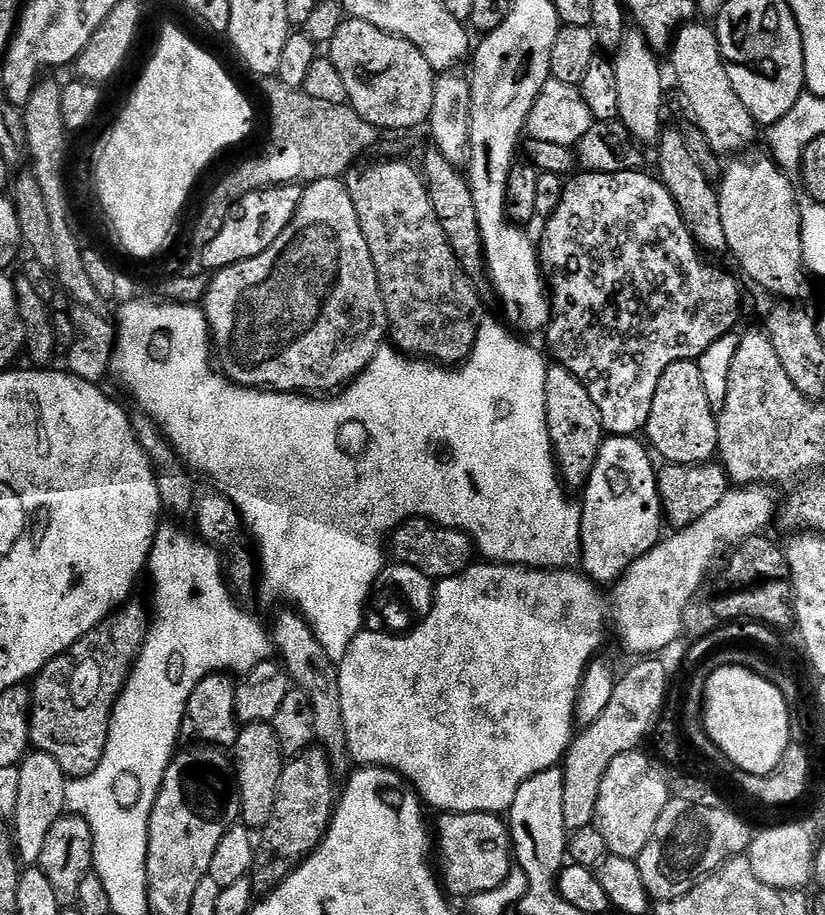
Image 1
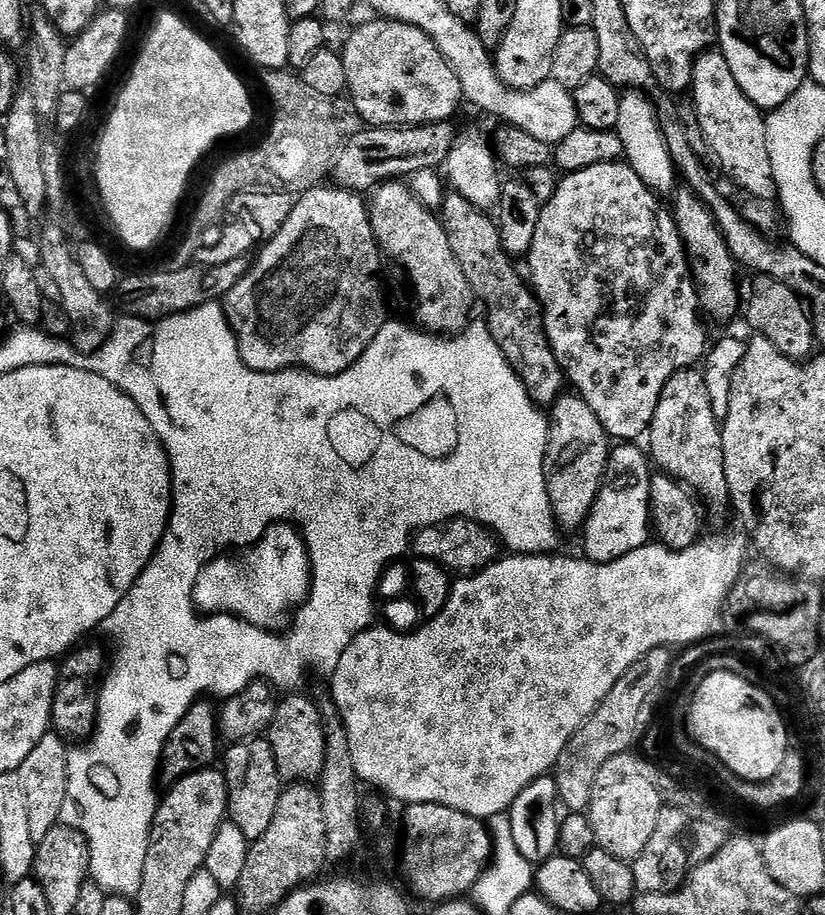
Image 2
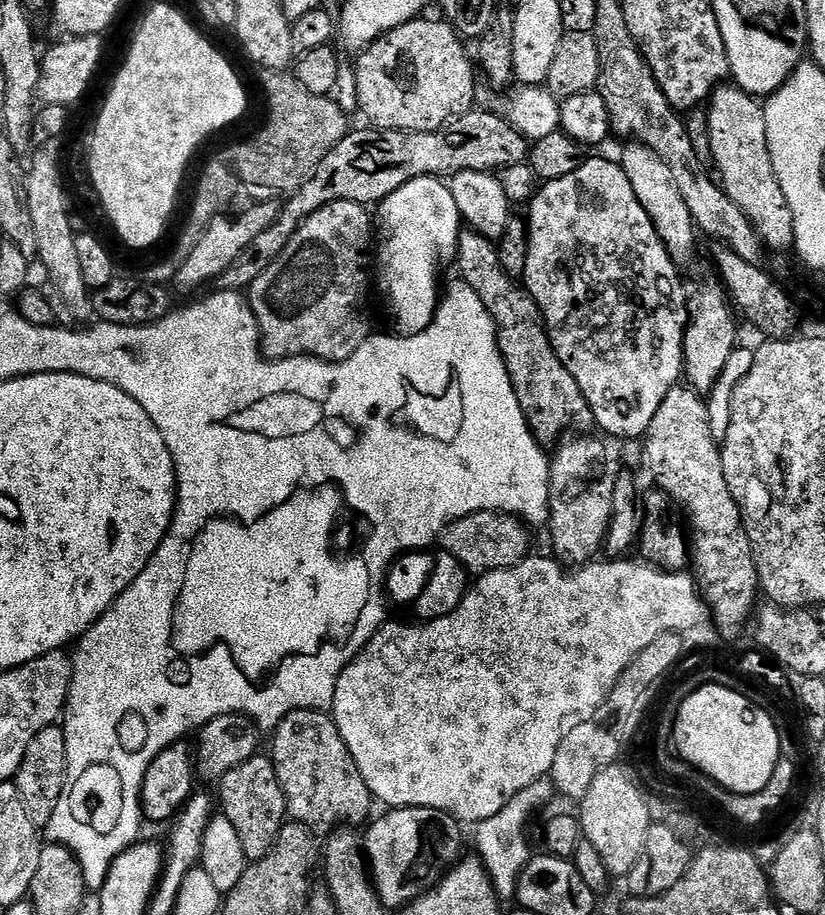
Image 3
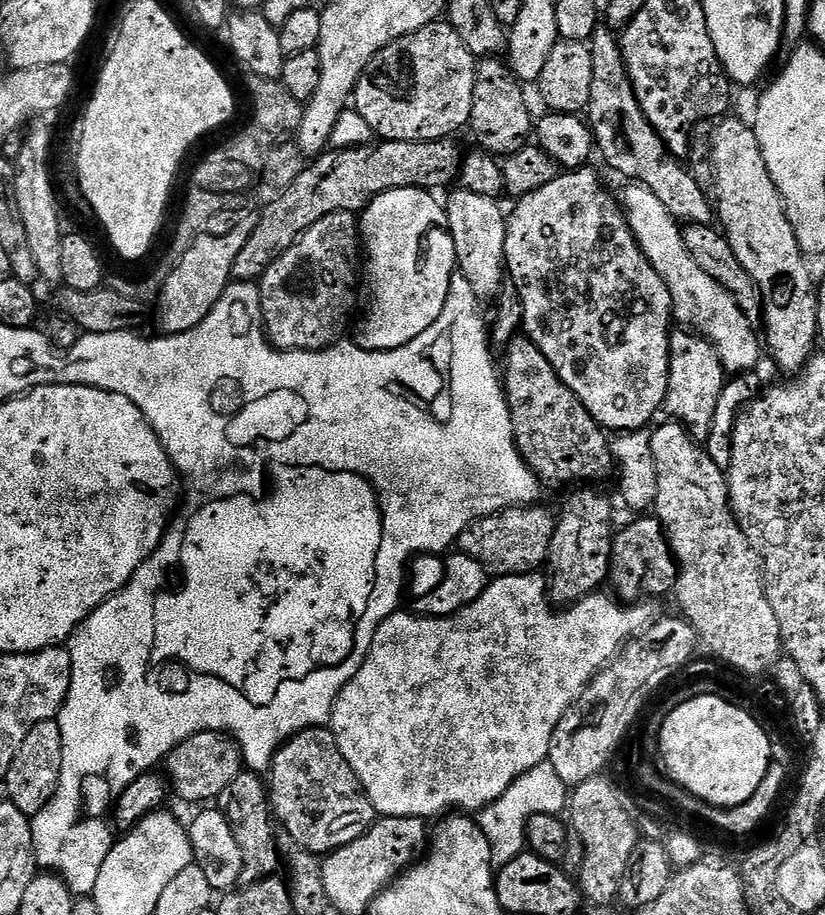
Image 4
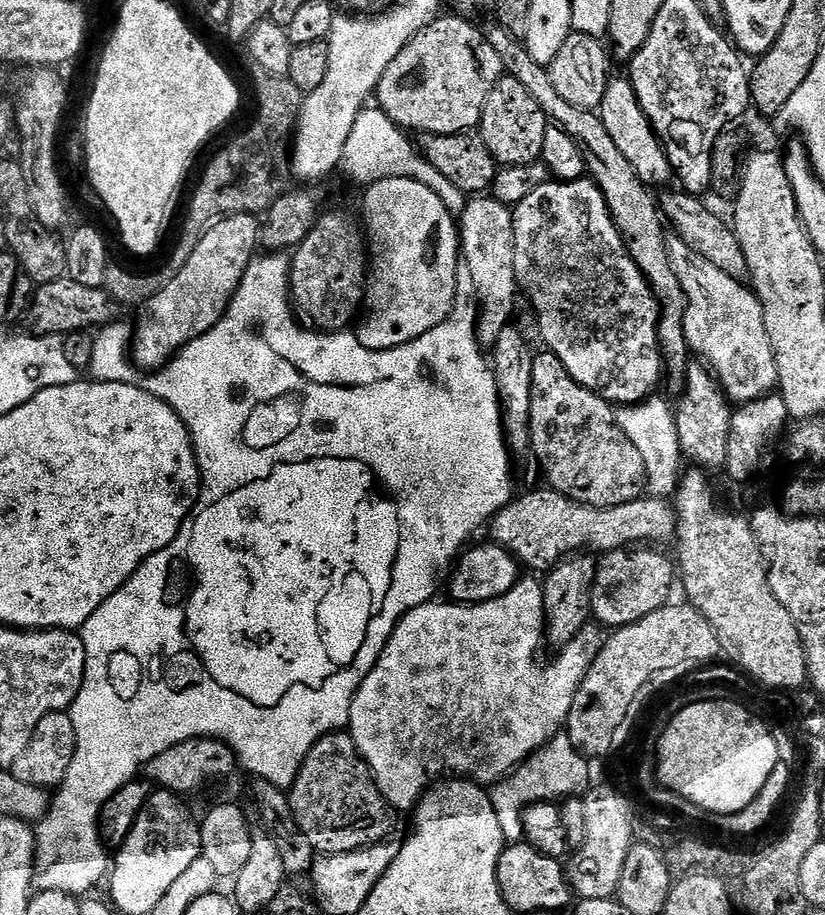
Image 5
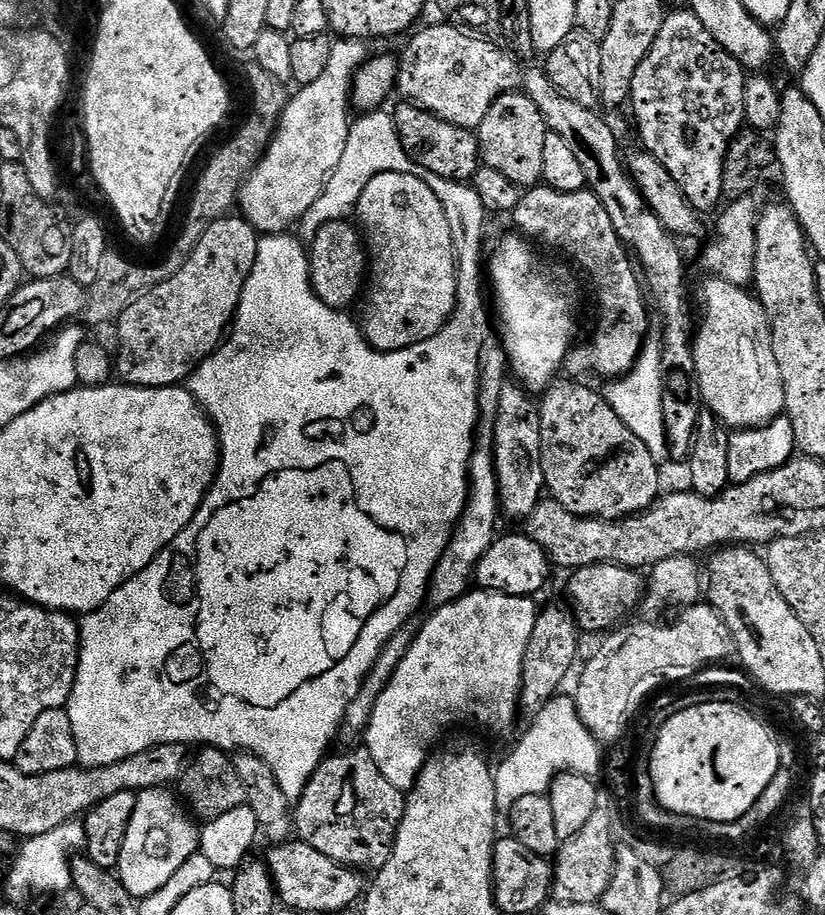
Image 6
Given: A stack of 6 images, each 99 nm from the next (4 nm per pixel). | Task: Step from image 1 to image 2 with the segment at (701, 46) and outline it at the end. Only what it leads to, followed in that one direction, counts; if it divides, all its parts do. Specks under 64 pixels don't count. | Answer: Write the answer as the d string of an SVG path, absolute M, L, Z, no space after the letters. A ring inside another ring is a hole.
M709 50L696 57L696 63L692 65L691 96L700 132L704 135L705 142L712 147L721 170L754 199L772 200L776 195L776 188L771 176L770 154L764 133L766 116L746 98L723 52Z

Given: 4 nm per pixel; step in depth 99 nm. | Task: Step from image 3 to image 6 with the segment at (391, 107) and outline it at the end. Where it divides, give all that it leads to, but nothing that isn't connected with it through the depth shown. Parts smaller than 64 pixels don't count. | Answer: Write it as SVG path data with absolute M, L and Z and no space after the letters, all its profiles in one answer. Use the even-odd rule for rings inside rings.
M441 22L433 28L424 28L404 48L404 53L399 53L398 63L400 73L396 79L399 95L405 101L411 102L430 112L438 119L453 123L454 126L479 129L482 118L486 118L486 110L494 106L494 102L502 94L517 91L522 84L522 68L512 52L500 48L491 39L480 34L473 34L460 26L453 26L448 22Z

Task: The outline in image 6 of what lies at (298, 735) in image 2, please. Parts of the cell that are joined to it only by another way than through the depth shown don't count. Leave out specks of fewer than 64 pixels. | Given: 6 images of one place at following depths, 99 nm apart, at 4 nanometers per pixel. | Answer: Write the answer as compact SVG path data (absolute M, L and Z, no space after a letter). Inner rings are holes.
M356 746L352 749L354 749L353 752L348 752L345 756L329 754L324 757L318 770L304 788L304 793L301 794L299 800L295 801L294 832L305 844L314 846L318 854L326 854L326 858L332 859L336 864L357 870L365 870L364 868L379 870L384 868L388 859L392 857L396 835L404 817L406 796L394 786L390 786L386 774L378 770L367 747Z

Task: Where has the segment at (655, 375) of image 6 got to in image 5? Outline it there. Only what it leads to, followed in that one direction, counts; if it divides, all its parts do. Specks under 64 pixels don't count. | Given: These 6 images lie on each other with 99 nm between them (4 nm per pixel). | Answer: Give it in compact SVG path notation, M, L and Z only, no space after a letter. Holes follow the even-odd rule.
M659 396L648 397L640 404L623 407L616 412L616 424L634 443L646 466L645 489L653 499L669 499L676 493L684 455L679 444L675 411Z

